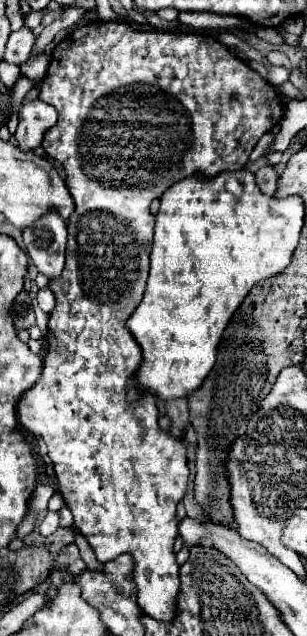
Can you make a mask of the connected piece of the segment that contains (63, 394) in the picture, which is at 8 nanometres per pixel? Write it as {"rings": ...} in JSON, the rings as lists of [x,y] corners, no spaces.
{"rings":[[[92,22],[82,28],[76,28],[70,32],[52,52],[50,68],[40,82],[40,98],[48,104],[52,104],[58,110],[58,122],[44,134],[42,146],[48,156],[62,162],[66,170],[66,184],[74,198],[76,210],[68,218],[68,250],[66,250],[66,266],[60,274],[60,278],[50,280],[50,290],[56,296],[56,308],[50,314],[48,322],[48,354],[44,358],[44,370],[38,378],[38,382],[20,398],[18,402],[18,420],[22,426],[26,426],[32,434],[38,434],[44,438],[48,446],[48,456],[54,462],[60,494],[64,502],[70,506],[74,514],[74,526],[84,534],[88,544],[92,546],[98,562],[110,562],[120,554],[130,554],[134,558],[134,582],[138,588],[138,606],[144,614],[156,618],[156,620],[172,620],[174,616],[174,604],[178,596],[178,564],[174,558],[174,540],[178,536],[178,518],[176,518],[176,504],[184,498],[186,486],[188,486],[188,452],[184,446],[184,440],[174,438],[170,432],[162,430],[158,426],[158,406],[156,398],[148,392],[142,392],[138,400],[128,400],[128,384],[136,376],[136,370],[142,364],[142,348],[134,340],[132,332],[126,328],[128,316],[134,312],[134,308],[140,304],[146,278],[148,278],[148,256],[152,246],[152,230],[154,220],[148,220],[148,208],[154,198],[162,196],[168,186],[172,186],[176,180],[182,180],[186,176],[192,176],[196,172],[204,172],[206,176],[216,176],[218,172],[226,170],[242,170],[244,164],[250,158],[250,152],[254,150],[256,142],[262,138],[262,134],[270,132],[280,120],[284,106],[280,102],[280,94],[274,86],[268,82],[262,84],[262,92],[256,90],[256,82],[264,82],[264,78],[252,70],[244,60],[234,56],[224,44],[218,40],[212,40],[212,36],[198,36],[198,34],[186,34],[186,32],[162,32],[162,30],[150,30],[140,32],[128,22]]]}

